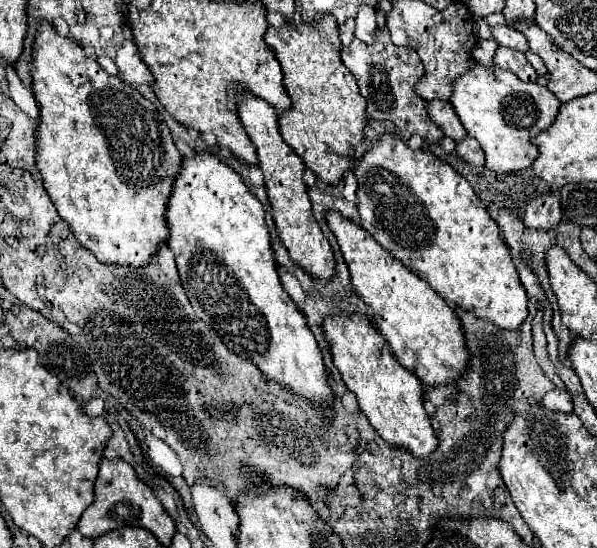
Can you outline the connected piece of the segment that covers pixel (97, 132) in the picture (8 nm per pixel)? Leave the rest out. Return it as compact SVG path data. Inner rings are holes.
M42 23L38 33L36 33L36 41L34 41L34 63L32 63L32 79L34 79L34 97L40 105L40 125L38 125L38 169L40 175L44 179L44 187L50 195L50 199L56 205L58 215L70 225L76 241L86 247L88 251L92 251L96 255L98 261L108 263L108 265L120 265L120 267L132 267L132 269L140 269L146 267L146 263L150 263L150 259L158 253L158 249L162 245L168 243L170 237L170 227L168 227L168 219L166 219L166 209L168 209L168 201L170 195L174 191L174 181L182 169L182 155L174 145L174 139L170 135L170 129L166 125L166 121L160 115L160 109L148 101L144 95L140 95L134 87L130 87L128 83L120 81L114 75L108 75L94 59L86 57L82 47L76 45L72 39L66 39L62 35L58 35L54 31L52 25Z

